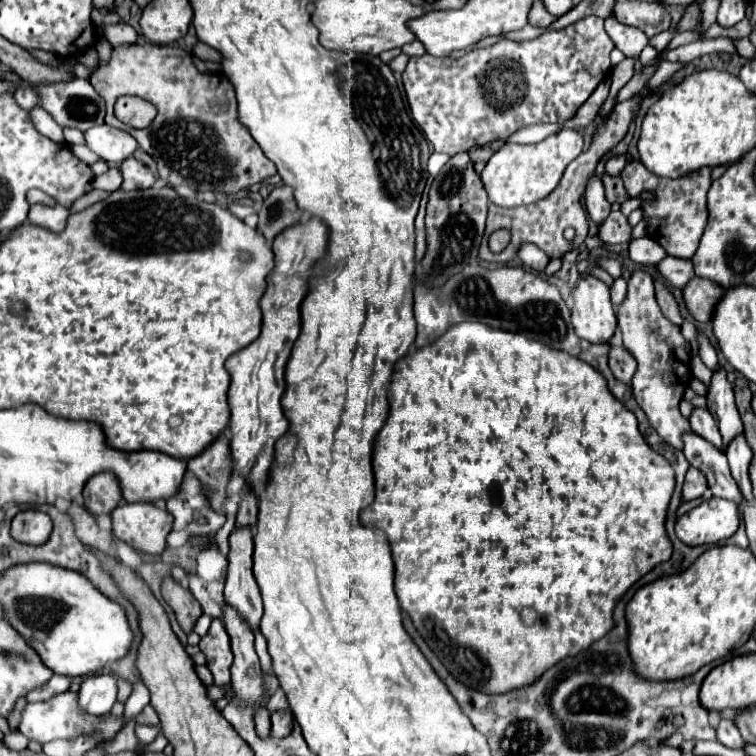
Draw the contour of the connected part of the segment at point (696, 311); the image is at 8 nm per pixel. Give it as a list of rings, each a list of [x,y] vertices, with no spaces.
[[[701,277],[691,279],[683,289],[687,309],[699,323],[711,321],[711,313],[719,303],[719,297],[723,297],[723,293],[725,289],[719,283]]]

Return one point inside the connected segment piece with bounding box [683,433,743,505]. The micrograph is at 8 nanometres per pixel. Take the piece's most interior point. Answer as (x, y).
(699, 453)

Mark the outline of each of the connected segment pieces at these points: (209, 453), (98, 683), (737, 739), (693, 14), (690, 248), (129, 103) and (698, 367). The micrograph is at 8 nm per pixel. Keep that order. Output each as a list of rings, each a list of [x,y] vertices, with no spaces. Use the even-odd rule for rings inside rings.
[[[225,437],[219,439],[219,445],[211,445],[213,449],[203,451],[201,455],[197,455],[195,459],[187,461],[187,471],[191,471],[199,481],[201,481],[201,489],[205,491],[205,497],[209,501],[209,505],[213,509],[217,509],[217,513],[223,513],[223,505],[227,499],[227,485],[231,479],[231,465],[219,469],[217,465],[221,465],[221,461],[227,461],[229,457],[229,449],[227,449]]]
[[[95,673],[85,677],[79,691],[79,705],[87,713],[109,713],[117,699],[117,679],[111,673]]]
[[[723,717],[719,727],[717,727],[717,739],[725,745],[725,747],[731,747],[731,749],[743,749],[747,743],[743,741],[737,725],[733,719],[727,719]]]
[[[691,3],[691,5],[687,7],[685,15],[681,17],[681,21],[677,23],[675,33],[689,31],[689,29],[693,29],[693,27],[697,27],[697,25],[699,25],[699,7],[697,7],[697,3]]]
[[[631,161],[625,165],[621,179],[631,197],[637,197],[645,189],[655,191],[657,199],[653,203],[643,205],[645,219],[649,221],[649,227],[647,227],[649,237],[659,241],[659,245],[663,245],[671,257],[691,259],[695,255],[695,251],[699,247],[699,239],[707,227],[707,191],[711,187],[711,169],[703,167],[695,173],[691,173],[689,177],[663,179],[663,177],[655,177],[651,171],[647,171],[643,163]]]
[[[127,95],[127,97],[119,97],[117,105],[115,105],[115,115],[117,119],[121,119],[123,123],[143,129],[149,127],[151,121],[157,115],[157,109],[151,107],[149,101],[143,101],[141,97],[135,95]]]
[[[696,356],[693,358],[691,371],[697,379],[703,382],[708,390],[711,383],[712,371],[703,364],[700,357]]]

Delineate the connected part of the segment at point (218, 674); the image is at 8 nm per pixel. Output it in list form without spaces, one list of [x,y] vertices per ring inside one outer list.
[[[213,619],[209,633],[201,639],[199,647],[207,657],[207,667],[213,673],[213,683],[219,687],[229,685],[233,657],[231,657],[231,643],[223,621]]]

